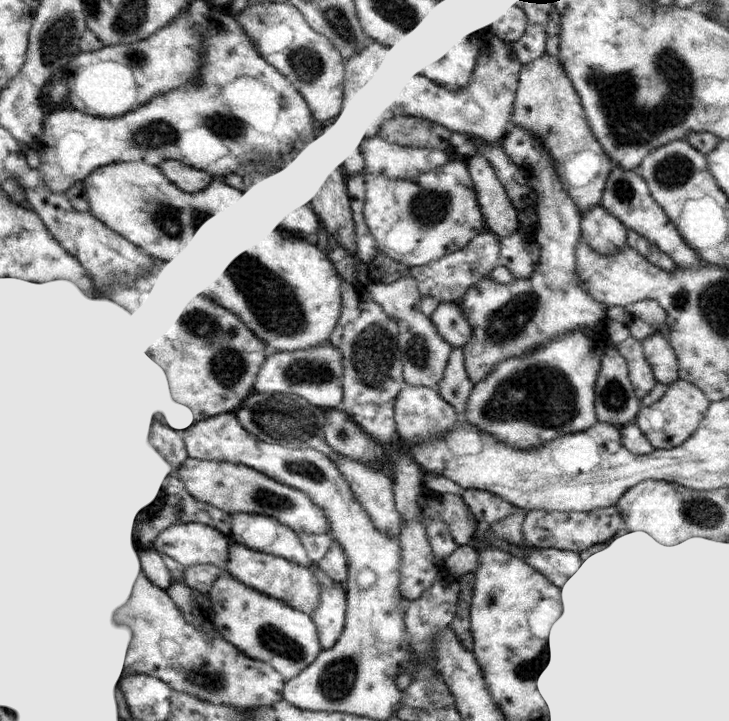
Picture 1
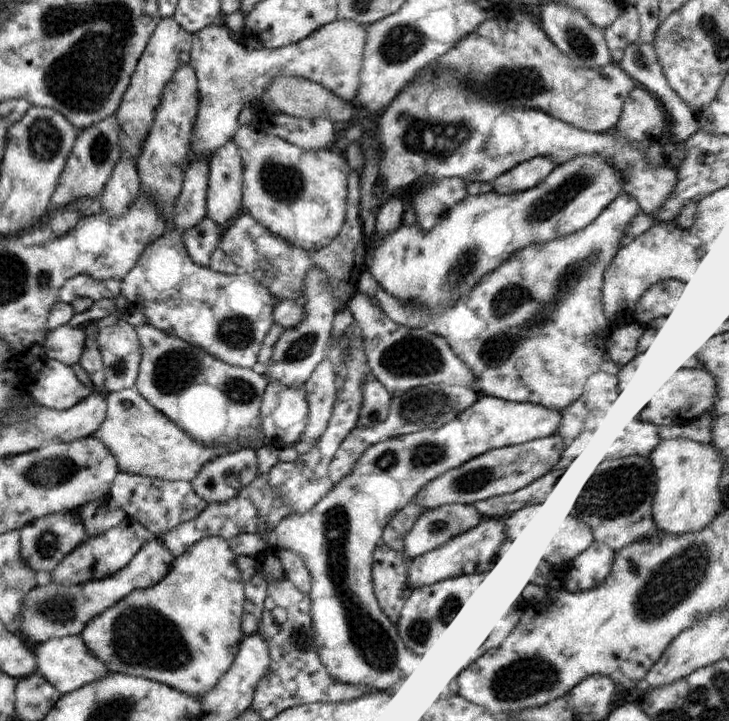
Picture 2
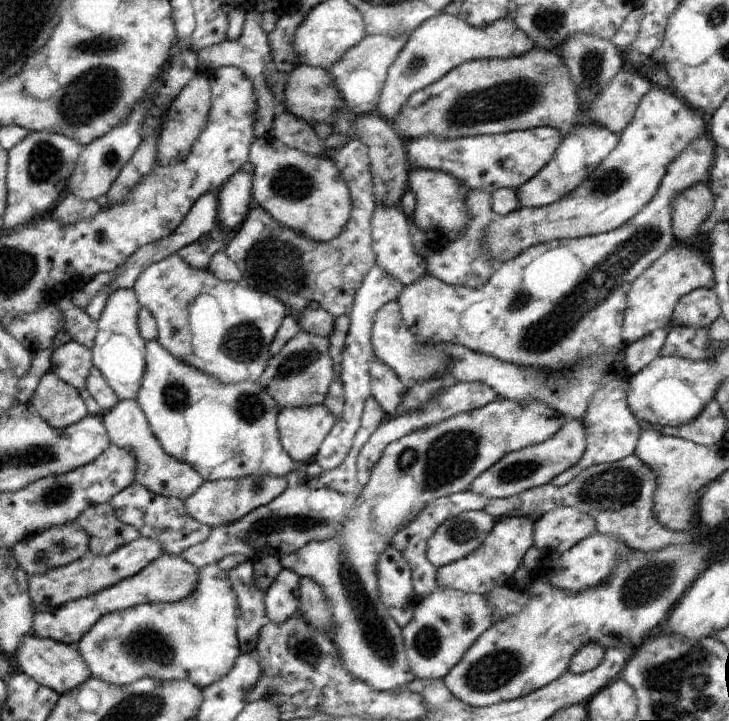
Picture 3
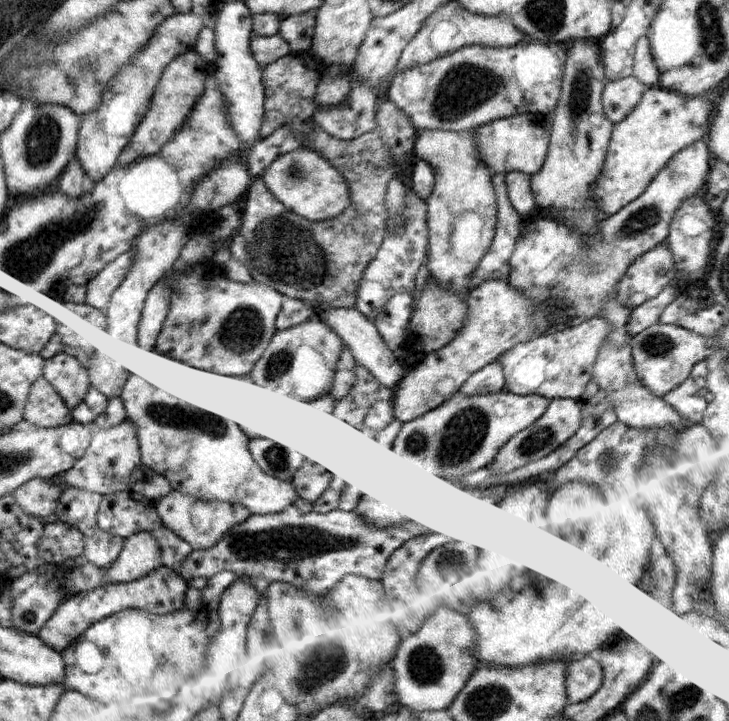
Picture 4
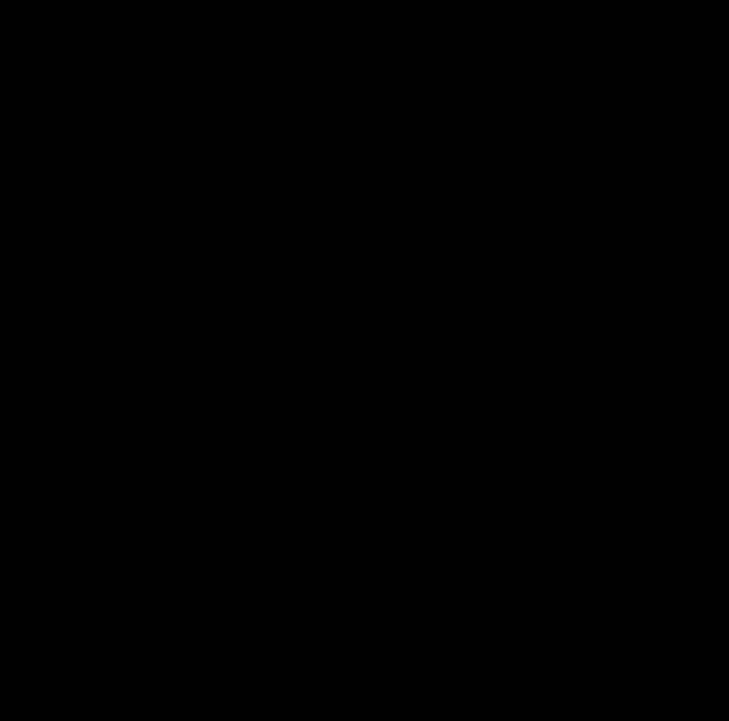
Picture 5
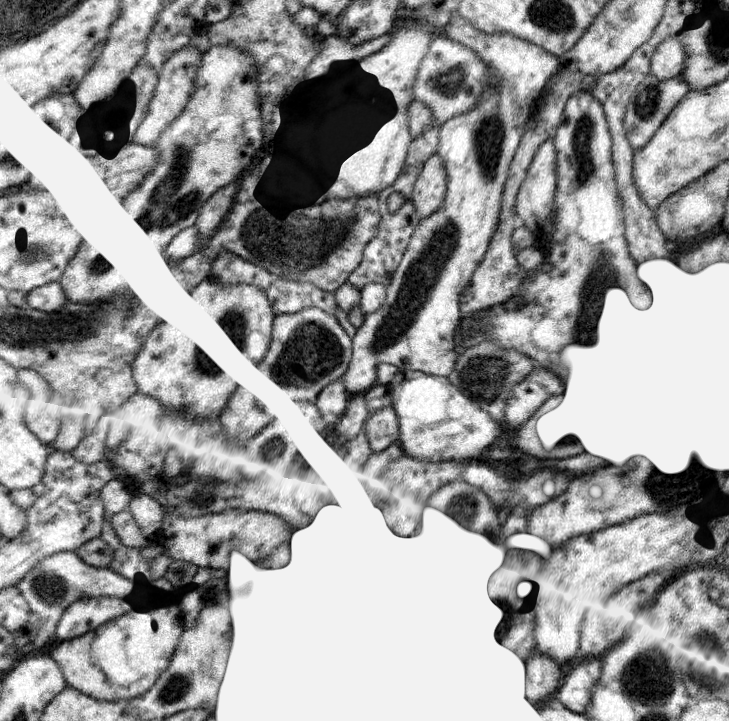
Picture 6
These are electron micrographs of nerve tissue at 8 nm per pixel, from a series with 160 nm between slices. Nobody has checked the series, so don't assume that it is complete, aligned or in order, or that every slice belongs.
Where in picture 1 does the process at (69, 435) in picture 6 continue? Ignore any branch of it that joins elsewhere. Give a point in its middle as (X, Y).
(660, 356)

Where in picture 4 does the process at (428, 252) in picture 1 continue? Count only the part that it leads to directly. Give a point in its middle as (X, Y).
(308, 185)

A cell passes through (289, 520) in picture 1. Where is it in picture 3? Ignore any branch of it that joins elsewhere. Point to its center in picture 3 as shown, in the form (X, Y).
(536, 466)

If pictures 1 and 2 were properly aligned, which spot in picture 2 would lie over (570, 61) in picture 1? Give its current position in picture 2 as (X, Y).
(150, 21)

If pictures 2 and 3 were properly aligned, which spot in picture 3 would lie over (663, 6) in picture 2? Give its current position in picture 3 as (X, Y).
(680, 1)

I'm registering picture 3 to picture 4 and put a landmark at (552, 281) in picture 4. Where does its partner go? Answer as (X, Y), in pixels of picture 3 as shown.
(547, 292)

